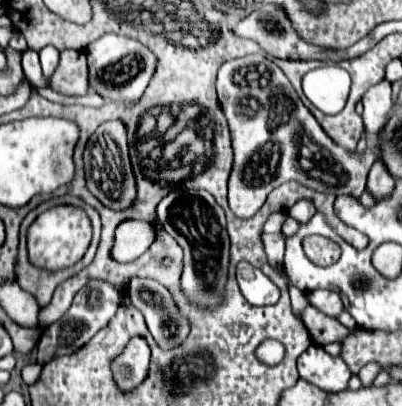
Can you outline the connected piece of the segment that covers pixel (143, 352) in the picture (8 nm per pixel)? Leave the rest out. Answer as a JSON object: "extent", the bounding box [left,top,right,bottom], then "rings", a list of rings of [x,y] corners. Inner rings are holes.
{"extent":[113,342,149,390],"rings":[[[145,342],[129,344],[121,356],[113,360],[113,376],[121,390],[133,390],[147,376],[149,346]]]}

